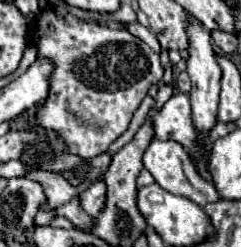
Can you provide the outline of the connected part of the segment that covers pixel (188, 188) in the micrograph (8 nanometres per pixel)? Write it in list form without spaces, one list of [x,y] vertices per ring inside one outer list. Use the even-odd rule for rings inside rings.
[[[151,140],[149,148],[147,148],[145,156],[143,156],[143,164],[145,164],[145,168],[151,172],[151,176],[155,178],[155,182],[157,182],[161,188],[165,188],[165,190],[171,192],[171,194],[187,196],[187,198],[191,198],[195,204],[199,204],[201,208],[203,208],[205,204],[209,204],[209,202],[221,200],[217,188],[215,188],[211,182],[207,182],[207,180],[203,180],[203,178],[199,176],[199,172],[197,172],[195,166],[191,164],[191,158],[187,156],[185,148],[183,148],[179,142],[175,142],[175,140]]]

